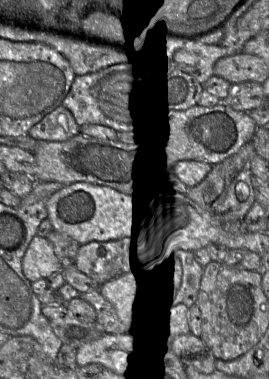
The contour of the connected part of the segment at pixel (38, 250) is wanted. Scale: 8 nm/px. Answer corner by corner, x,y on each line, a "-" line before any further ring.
38,234
31,240
22,259
22,271
30,281
47,279
56,272
62,271
62,265
47,237

